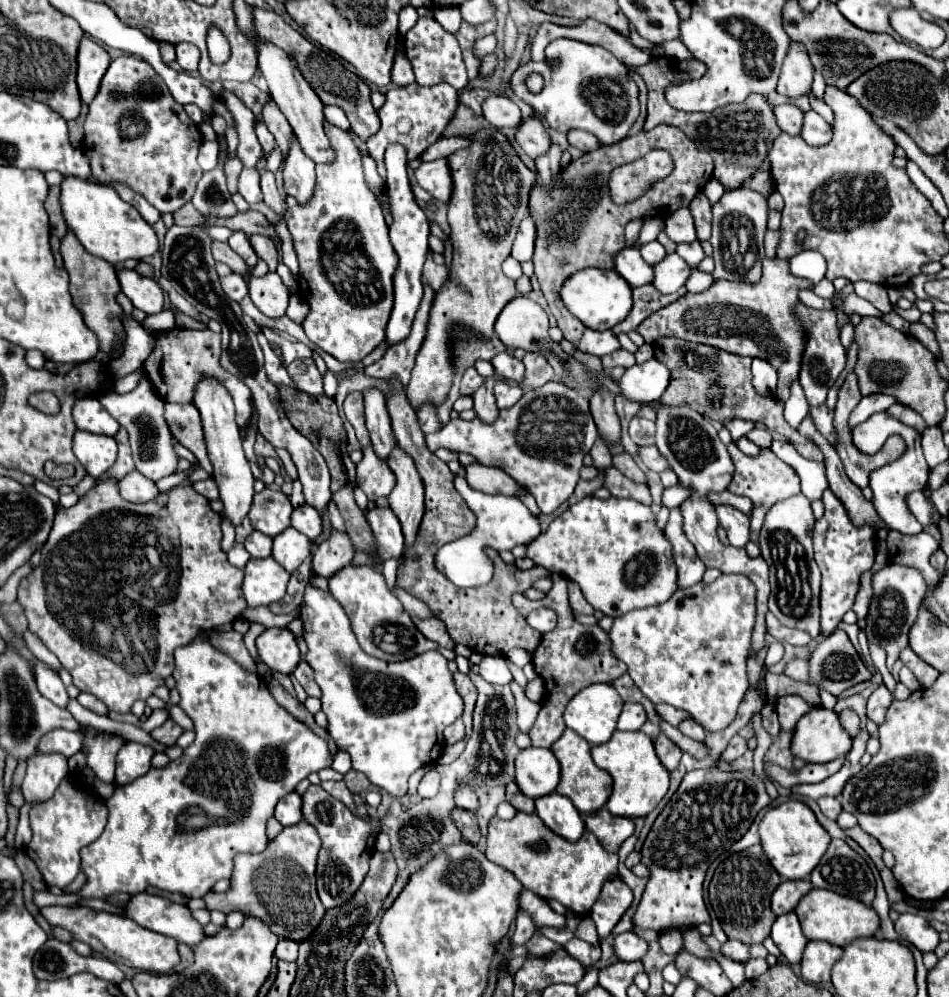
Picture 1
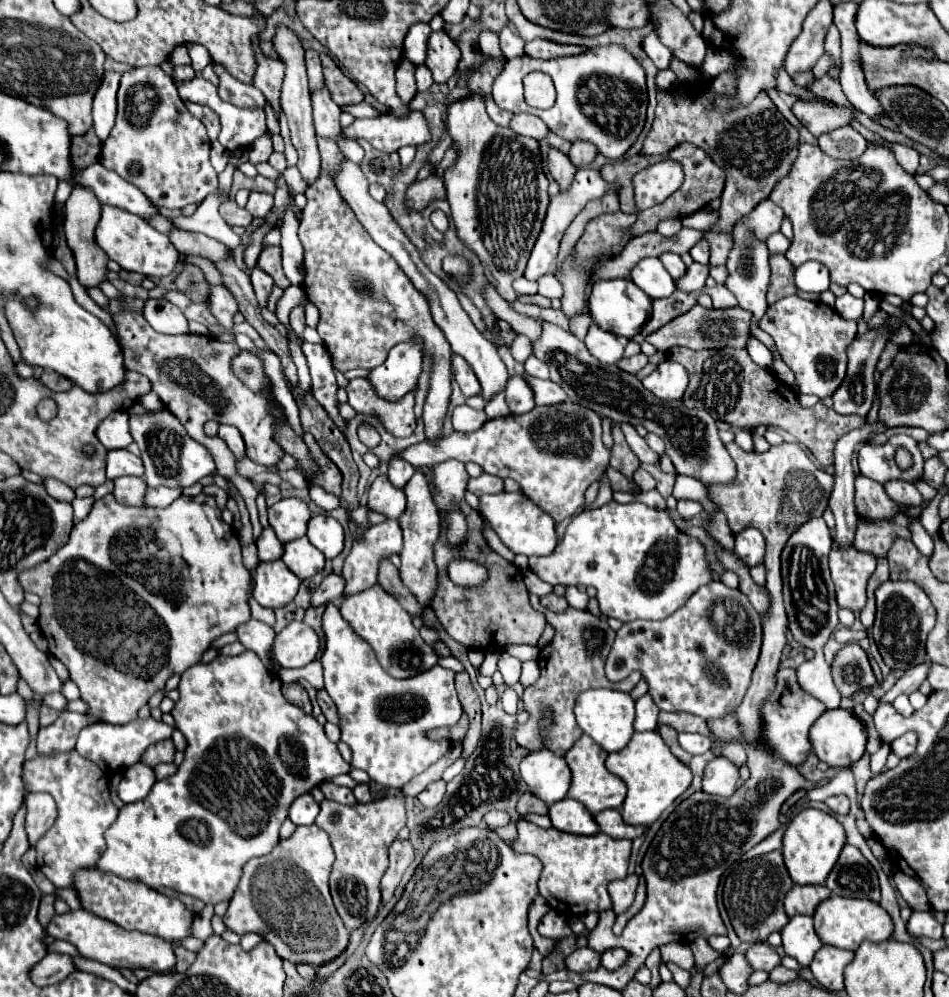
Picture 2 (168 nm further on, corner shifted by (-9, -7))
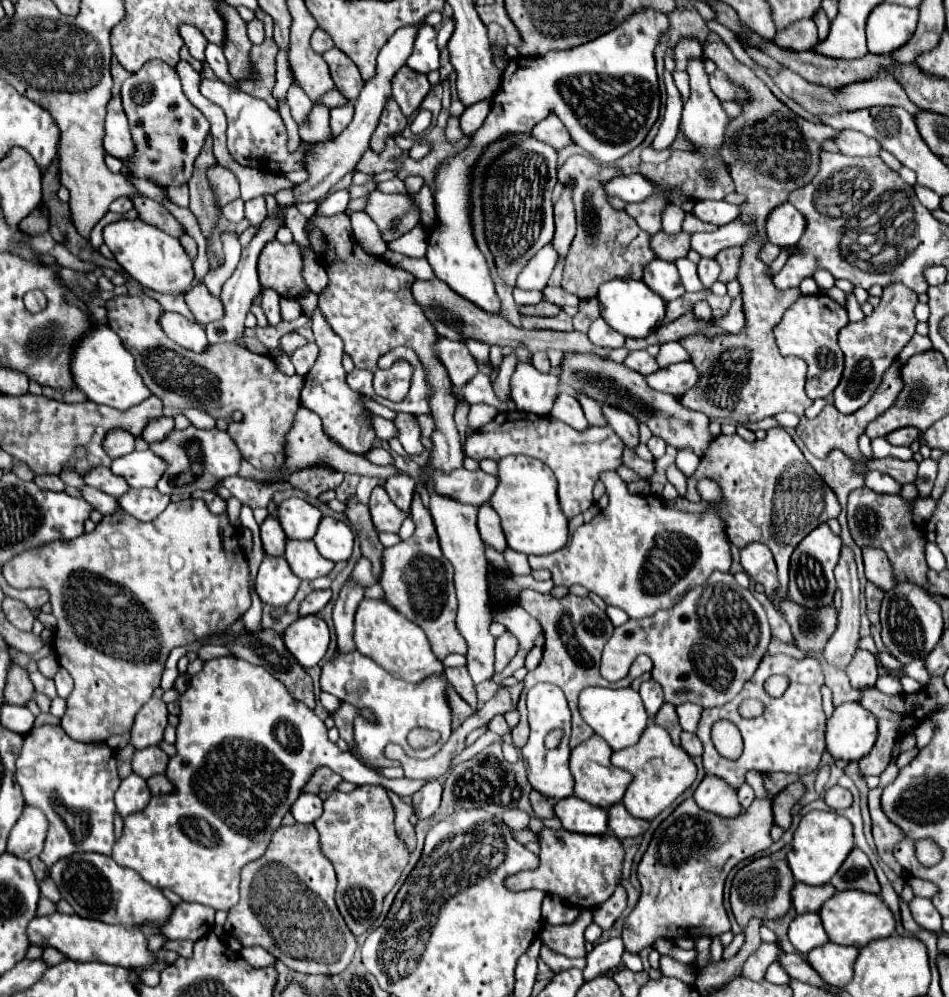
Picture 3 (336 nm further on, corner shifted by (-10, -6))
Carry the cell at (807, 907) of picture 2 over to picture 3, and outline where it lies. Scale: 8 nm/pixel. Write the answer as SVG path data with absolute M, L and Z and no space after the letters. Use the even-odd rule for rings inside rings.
M796 883L792 889L792 903L796 907L796 913L816 913L824 905L824 901L828 901L834 893L836 889L830 883L818 887Z

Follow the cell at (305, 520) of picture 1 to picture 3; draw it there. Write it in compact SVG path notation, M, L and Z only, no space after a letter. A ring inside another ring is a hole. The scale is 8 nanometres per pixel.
M324 517L312 541L316 543L322 557L338 563L350 559L354 547L354 533L346 523L334 517Z

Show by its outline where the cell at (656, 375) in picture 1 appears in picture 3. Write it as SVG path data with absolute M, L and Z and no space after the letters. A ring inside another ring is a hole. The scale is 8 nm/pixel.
M682 361L682 363L674 363L670 367L664 367L652 375L648 375L646 381L656 391L664 391L674 397L682 397L690 387L696 385L698 371L690 361Z

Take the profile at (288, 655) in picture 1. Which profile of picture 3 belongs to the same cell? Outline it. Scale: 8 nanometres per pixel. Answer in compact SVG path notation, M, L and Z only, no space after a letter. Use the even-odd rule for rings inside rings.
M318 615L300 617L284 631L284 643L302 667L314 667L326 655L330 631L326 621Z

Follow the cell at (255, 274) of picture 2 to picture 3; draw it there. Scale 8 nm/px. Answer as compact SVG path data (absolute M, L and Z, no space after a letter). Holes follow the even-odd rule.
M262 289L262 307L266 311L266 317L270 325L278 325L282 321L280 315L280 295L272 289Z

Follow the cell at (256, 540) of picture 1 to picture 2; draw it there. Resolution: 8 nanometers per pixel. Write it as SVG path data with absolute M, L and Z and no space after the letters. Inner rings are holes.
M265 528L263 534L257 538L257 550L259 550L259 560L261 562L281 560L281 556L283 556L283 544L277 540L273 528Z

